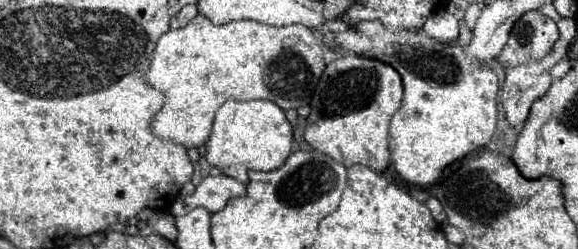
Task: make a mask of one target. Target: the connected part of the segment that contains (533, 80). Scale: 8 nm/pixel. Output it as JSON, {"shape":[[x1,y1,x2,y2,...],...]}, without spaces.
{"shape":[[529,63,507,69,507,77,501,85,499,99,509,123,519,127,525,121,531,103,549,89,551,81,553,77,547,71,535,73,531,71]]}

